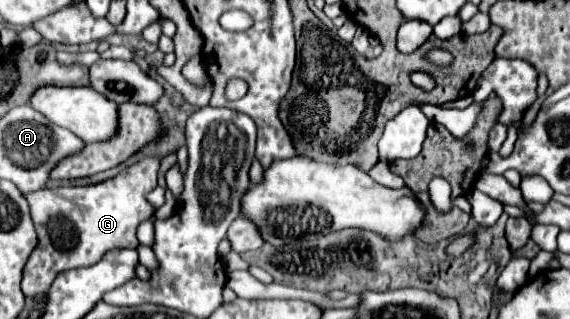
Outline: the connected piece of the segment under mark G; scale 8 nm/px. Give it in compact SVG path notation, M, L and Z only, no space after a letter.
M146 156L118 176L98 184L44 188L40 192L26 194L38 234L38 244L26 262L22 292L28 298L34 298L36 294L48 292L58 272L96 264L108 250L136 248L138 224L152 218L154 214L154 208L146 202L144 196L156 188L158 168L160 160Z

